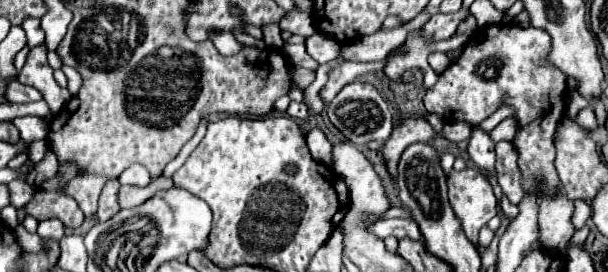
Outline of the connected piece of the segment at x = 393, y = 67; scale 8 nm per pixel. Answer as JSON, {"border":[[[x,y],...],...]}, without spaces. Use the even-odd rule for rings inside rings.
{"border":[[[412,30],[408,32],[406,40],[402,46],[398,46],[394,52],[390,52],[390,58],[386,62],[386,76],[390,80],[400,80],[402,74],[410,68],[420,68],[424,72],[424,88],[432,88],[438,76],[432,72],[428,66],[428,56],[432,52],[452,52],[462,48],[468,42],[468,34],[454,34],[446,40],[440,42],[428,42],[422,34],[422,30]]]}

